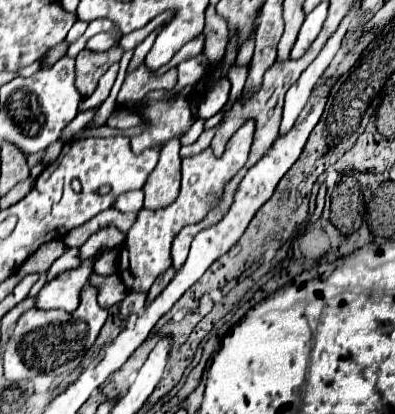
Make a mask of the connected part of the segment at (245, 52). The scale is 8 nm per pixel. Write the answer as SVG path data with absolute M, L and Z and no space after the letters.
M259 19L256 22L253 32L250 34L248 39L243 43L243 47L239 49L239 55L237 55L237 63L235 63L235 65L245 65L245 63L249 63L249 61L251 61L251 57L253 57L254 53L258 25Z

